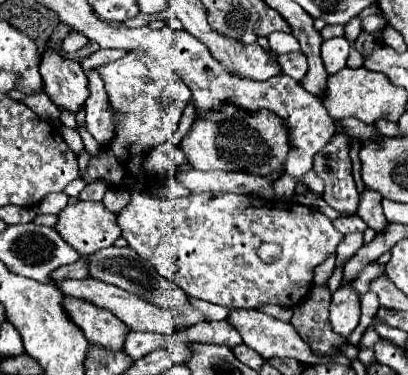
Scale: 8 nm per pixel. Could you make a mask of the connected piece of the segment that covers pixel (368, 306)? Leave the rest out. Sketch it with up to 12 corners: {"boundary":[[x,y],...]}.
{"boundary":[[364,293],[360,297],[362,317],[360,327],[372,323],[380,303],[376,293]]}

